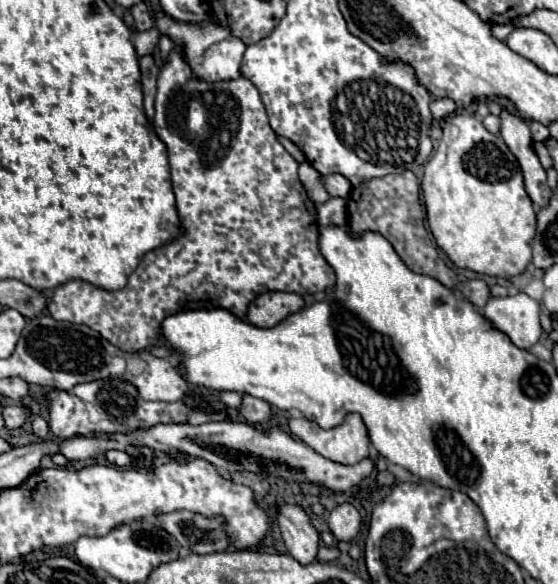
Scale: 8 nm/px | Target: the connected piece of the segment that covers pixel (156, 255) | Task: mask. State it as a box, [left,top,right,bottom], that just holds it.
[48,47,336,353]

